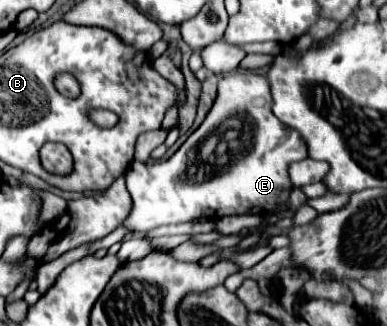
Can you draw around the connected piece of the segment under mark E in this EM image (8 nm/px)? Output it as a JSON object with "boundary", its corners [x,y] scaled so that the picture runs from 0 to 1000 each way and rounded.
{"boundary":[[[602,221],[581,227],[561,258],[561,301],[525,380],[483,423],[483,436],[437,491],[344,497],[323,534],[328,583],[344,601],[344,644],[323,693],[349,712],[385,712],[426,687],[473,687],[514,663],[576,669],[602,656],[705,656],[716,632],[742,626],[752,595],[747,503],[793,485],[788,429],[767,399],[736,387],[700,337],[705,307],[695,252],[674,227]]]}

